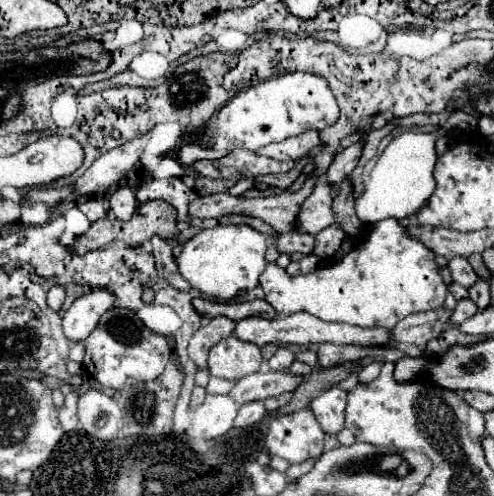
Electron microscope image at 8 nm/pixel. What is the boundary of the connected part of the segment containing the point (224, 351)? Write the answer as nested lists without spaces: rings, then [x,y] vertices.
[[[234,335],[212,347],[208,359],[208,371],[220,379],[242,379],[244,375],[260,369],[260,349],[254,343],[236,339]]]

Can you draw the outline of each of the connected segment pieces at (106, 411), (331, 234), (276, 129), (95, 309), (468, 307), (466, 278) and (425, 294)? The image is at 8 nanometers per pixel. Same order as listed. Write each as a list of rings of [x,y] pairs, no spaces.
[[[90,389],[78,401],[78,417],[88,435],[96,439],[114,439],[122,429],[122,409],[102,391]]]
[[[332,225],[332,227],[328,227],[328,229],[322,229],[322,231],[316,235],[314,255],[322,257],[322,259],[334,255],[344,237],[346,237],[346,233],[344,233],[342,229],[338,229],[336,225]]]
[[[286,73],[240,91],[218,111],[218,117],[240,117],[240,143],[244,143],[246,149],[256,151],[268,143],[284,141],[308,129],[320,131],[330,127],[340,113],[324,77],[312,73]]]
[[[92,289],[88,295],[78,297],[64,313],[64,335],[68,341],[84,341],[98,325],[102,313],[110,309],[114,295],[108,289]]]
[[[462,299],[462,301],[458,301],[456,309],[452,311],[450,325],[460,325],[460,323],[466,321],[468,317],[476,315],[476,311],[478,311],[478,307],[476,307],[476,303],[474,303],[472,299]]]
[[[464,257],[450,259],[448,267],[450,267],[450,271],[452,271],[454,283],[460,283],[460,285],[466,287],[466,289],[470,289],[470,287],[476,283],[476,279],[478,279],[476,273],[474,273],[474,269],[472,269],[472,265],[470,265],[468,259],[464,259]]]
[[[382,219],[370,225],[364,241],[338,263],[320,267],[308,275],[288,275],[276,263],[268,263],[260,275],[266,301],[280,315],[298,311],[316,315],[322,321],[340,321],[358,327],[392,329],[410,313],[440,309],[448,287],[440,275],[436,253],[412,239],[408,227],[398,219]]]

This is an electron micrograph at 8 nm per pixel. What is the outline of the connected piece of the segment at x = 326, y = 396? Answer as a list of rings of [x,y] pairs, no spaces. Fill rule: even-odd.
[[[332,387],[324,391],[310,403],[320,427],[324,433],[340,433],[344,429],[344,407],[346,407],[346,393],[340,387]]]

